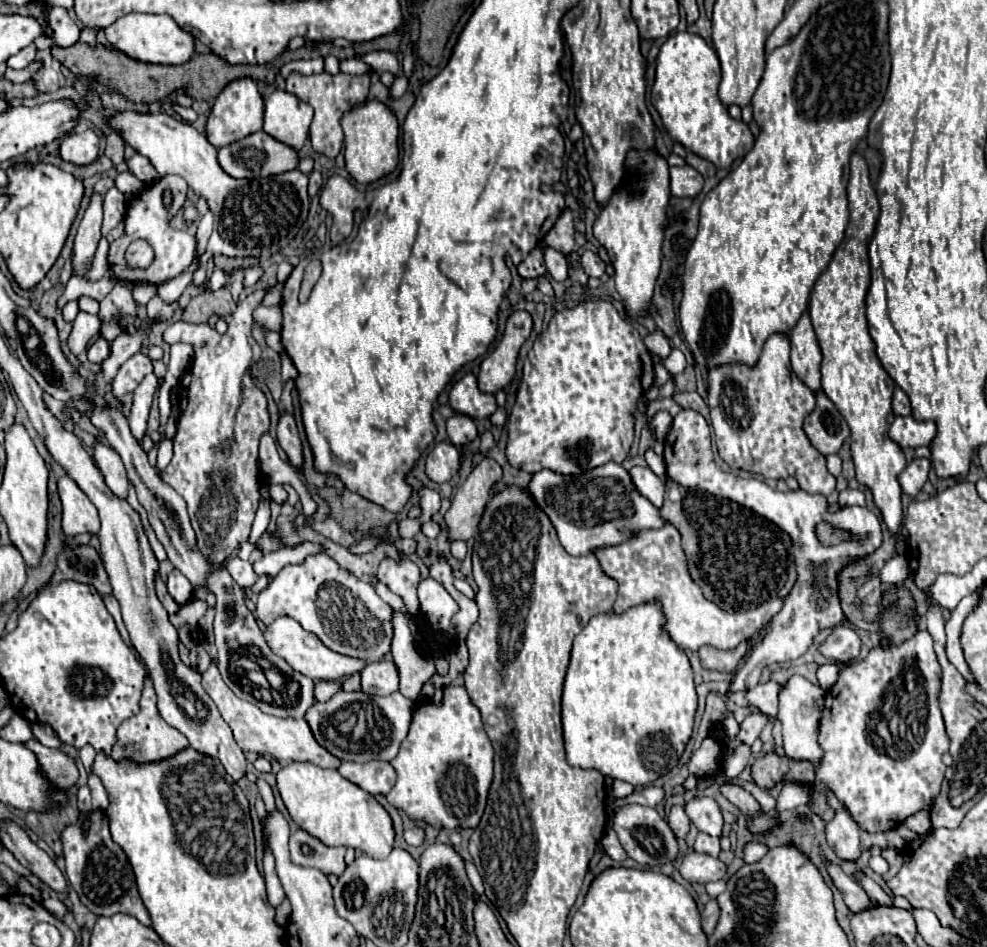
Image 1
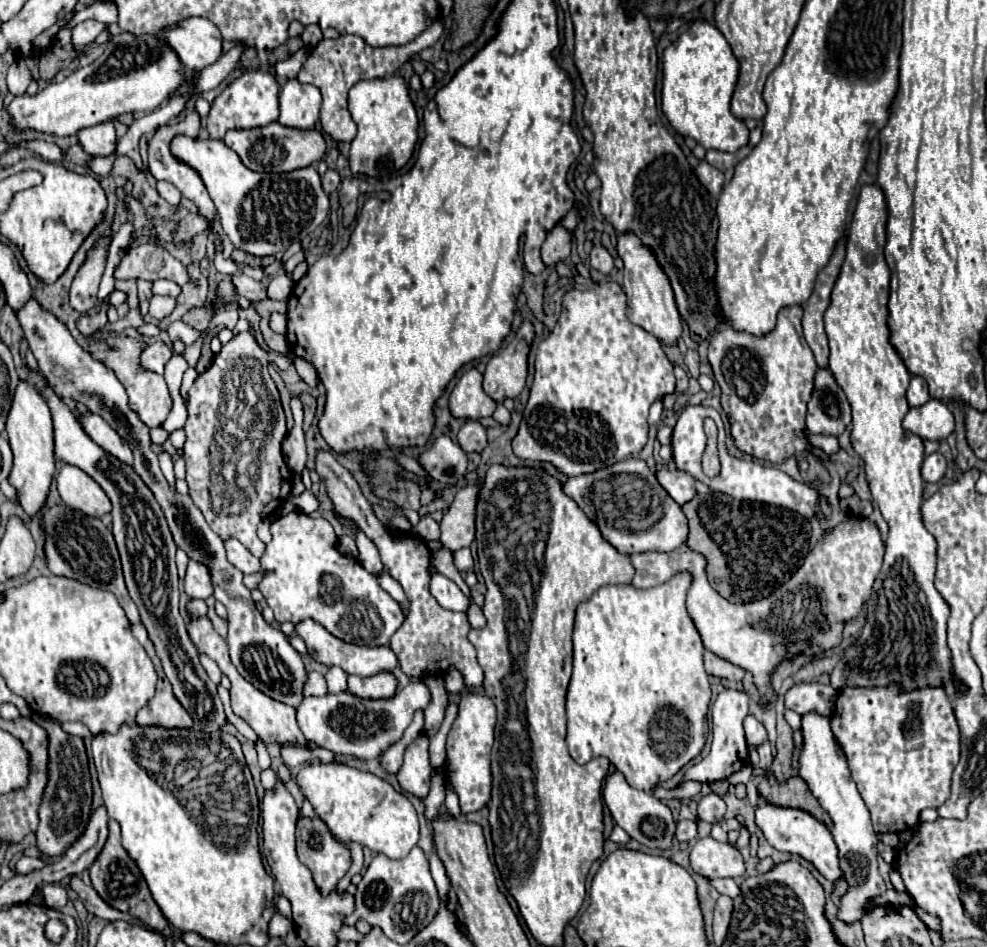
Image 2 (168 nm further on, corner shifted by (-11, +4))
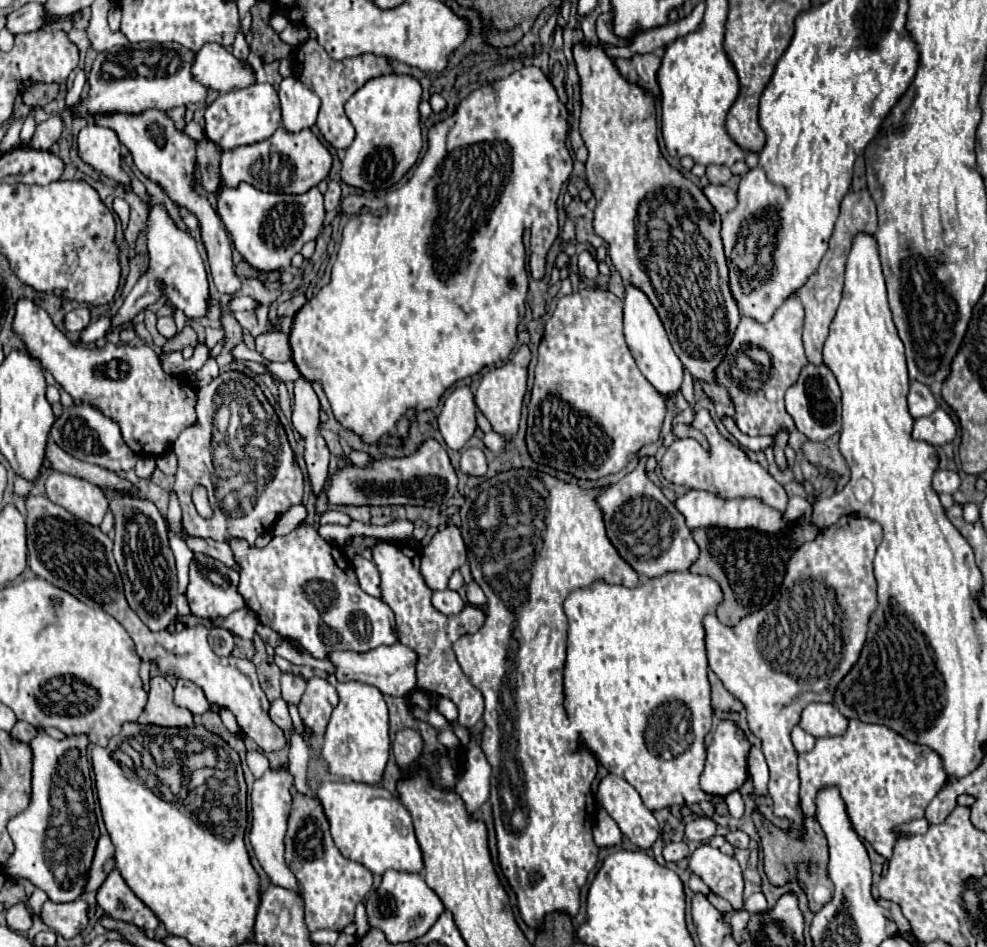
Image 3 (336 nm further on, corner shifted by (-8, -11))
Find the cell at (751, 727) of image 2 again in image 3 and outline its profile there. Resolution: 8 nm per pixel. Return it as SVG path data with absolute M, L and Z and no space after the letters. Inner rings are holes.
M753 747L749 751L749 777L755 785L753 797L767 797L767 781L769 781L769 769L765 763L765 757L759 747Z

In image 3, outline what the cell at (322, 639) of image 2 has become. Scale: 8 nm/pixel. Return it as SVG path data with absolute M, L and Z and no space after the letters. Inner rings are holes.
M393 643L393 645L381 645L365 653L357 651L335 651L331 657L331 663L337 667L337 681L363 681L373 687L377 687L383 695L391 697L407 697L415 687L417 687L417 675L415 675L415 665L417 665L417 653L403 645L403 643Z

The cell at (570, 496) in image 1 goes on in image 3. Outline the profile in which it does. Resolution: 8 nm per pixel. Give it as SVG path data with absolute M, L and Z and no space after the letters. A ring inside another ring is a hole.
M637 467L611 485L603 495L599 495L597 503L605 515L609 539L617 547L619 555L639 575L657 577L671 571L689 571L689 567L699 559L699 547L693 541L691 529L685 525L685 517L645 475L643 467Z

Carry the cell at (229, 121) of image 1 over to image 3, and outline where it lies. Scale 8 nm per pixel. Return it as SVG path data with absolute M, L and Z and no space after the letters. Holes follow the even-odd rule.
M253 83L251 87L223 93L205 109L205 133L223 151L265 141L277 131L279 125L281 125L279 97L269 83Z

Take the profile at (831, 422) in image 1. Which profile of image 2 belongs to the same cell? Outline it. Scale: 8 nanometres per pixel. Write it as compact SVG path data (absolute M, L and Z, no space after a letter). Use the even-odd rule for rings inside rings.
M818 368L814 378L814 392L808 402L806 426L812 434L840 436L852 422L846 394L836 384L828 368Z

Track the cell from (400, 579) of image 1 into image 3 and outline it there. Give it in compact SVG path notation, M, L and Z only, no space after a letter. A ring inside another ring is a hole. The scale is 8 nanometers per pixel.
M379 543L375 549L373 549L373 561L379 569L379 575L381 575L381 599L391 607L391 611L395 613L395 621L397 621L397 637L401 643L413 647L419 655L419 661L417 661L417 689L429 693L429 695L439 695L439 697L447 697L451 699L457 709L459 709L459 717L457 717L457 723L465 729L473 729L475 723L481 719L483 715L483 699L481 699L481 693L469 683L469 679L463 675L455 655L453 655L453 643L465 635L465 633L477 633L483 623L485 623L485 613L483 609L479 607L473 607L473 605L465 605L457 615L443 615L439 613L433 603L431 603L431 591L429 587L425 585L425 581L421 579L421 573L419 573L419 553L413 551L411 547L407 545L395 545L395 543Z

